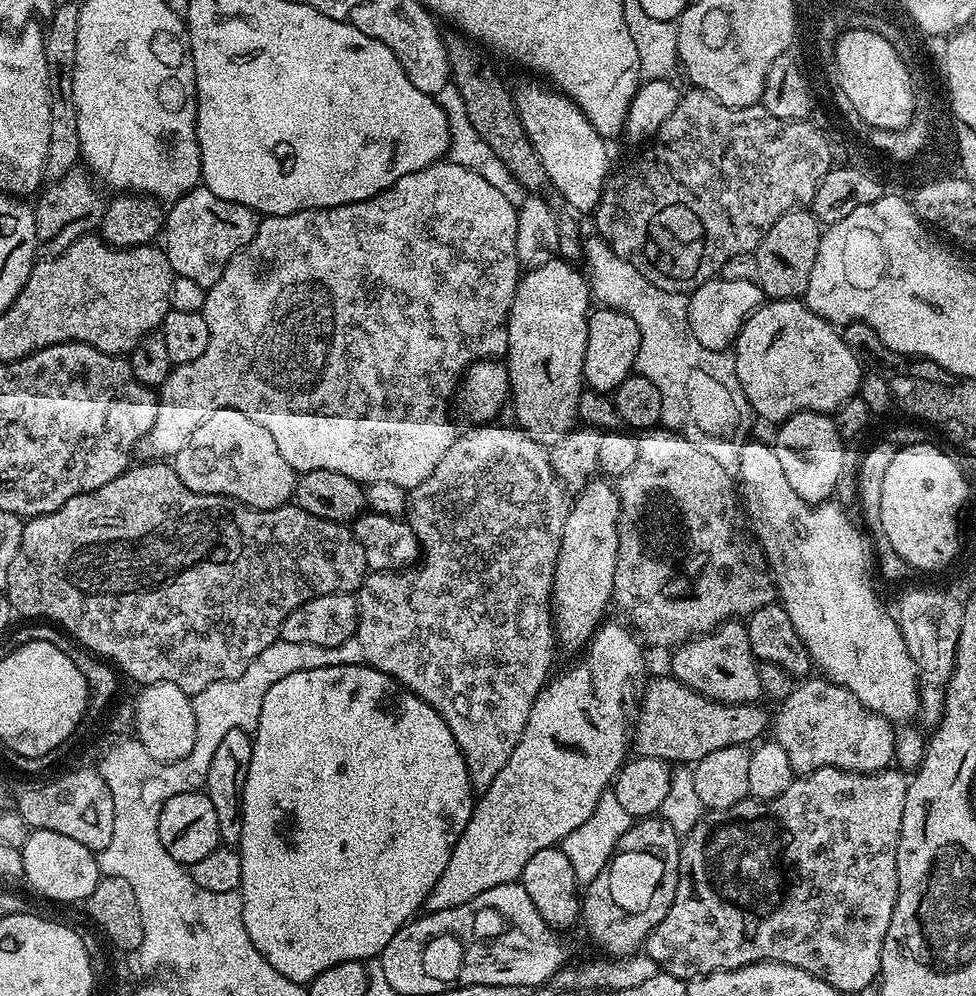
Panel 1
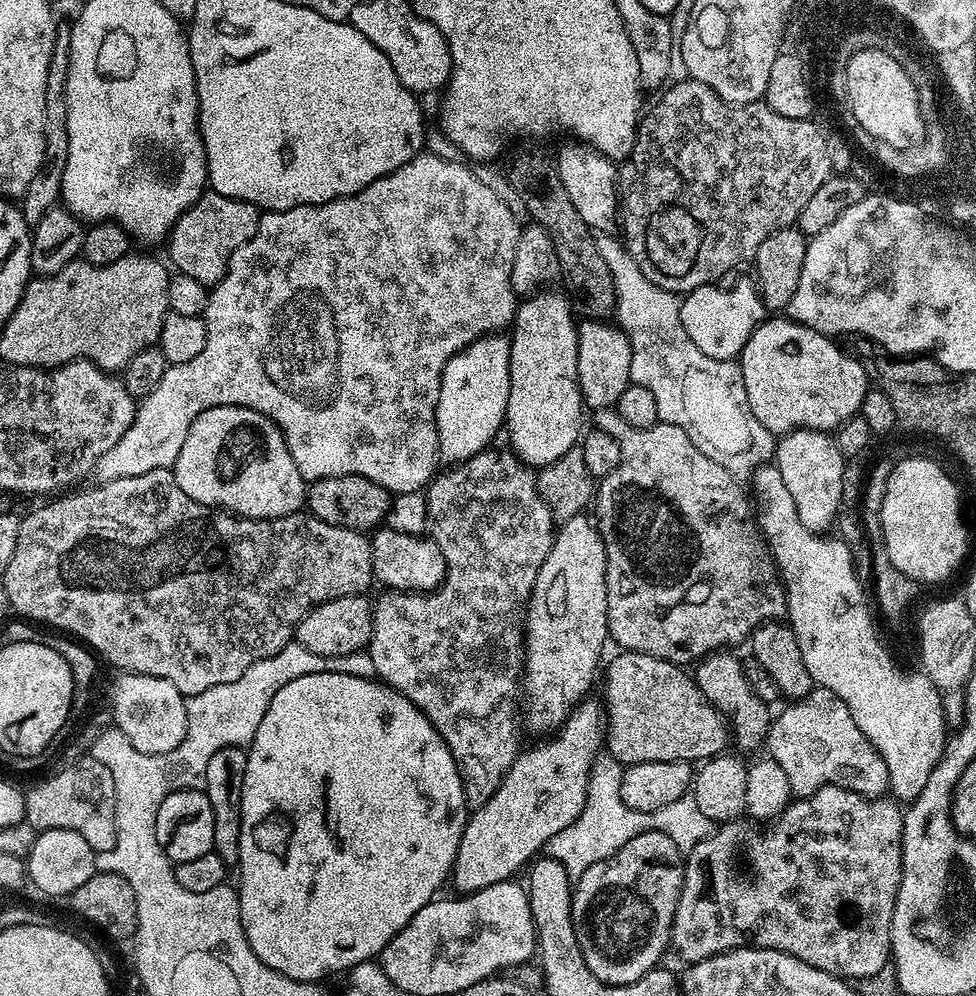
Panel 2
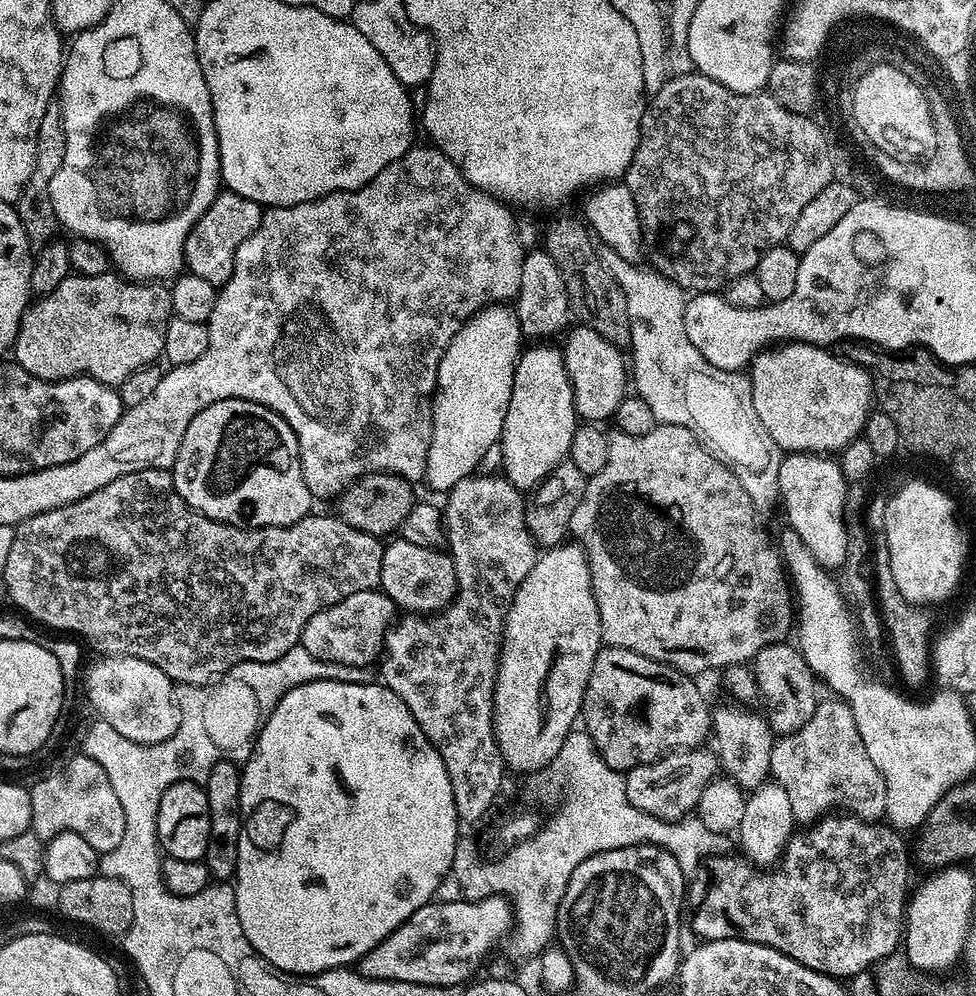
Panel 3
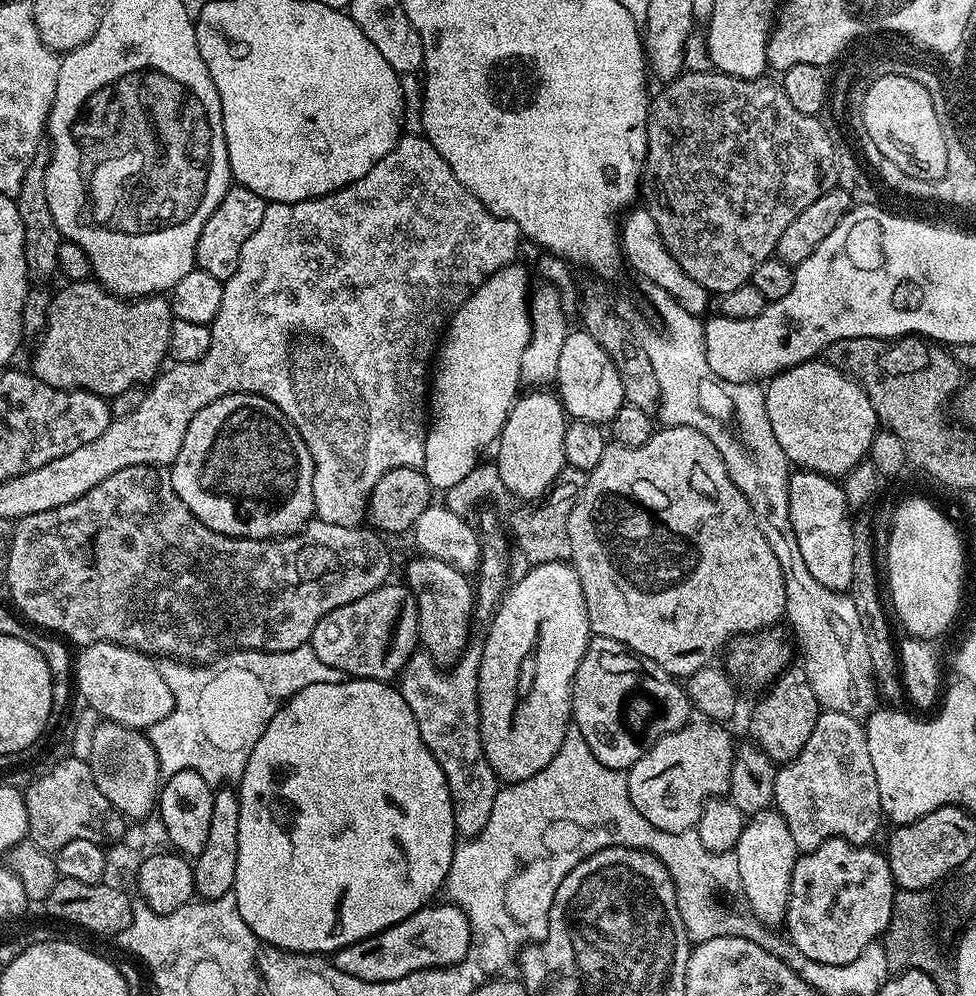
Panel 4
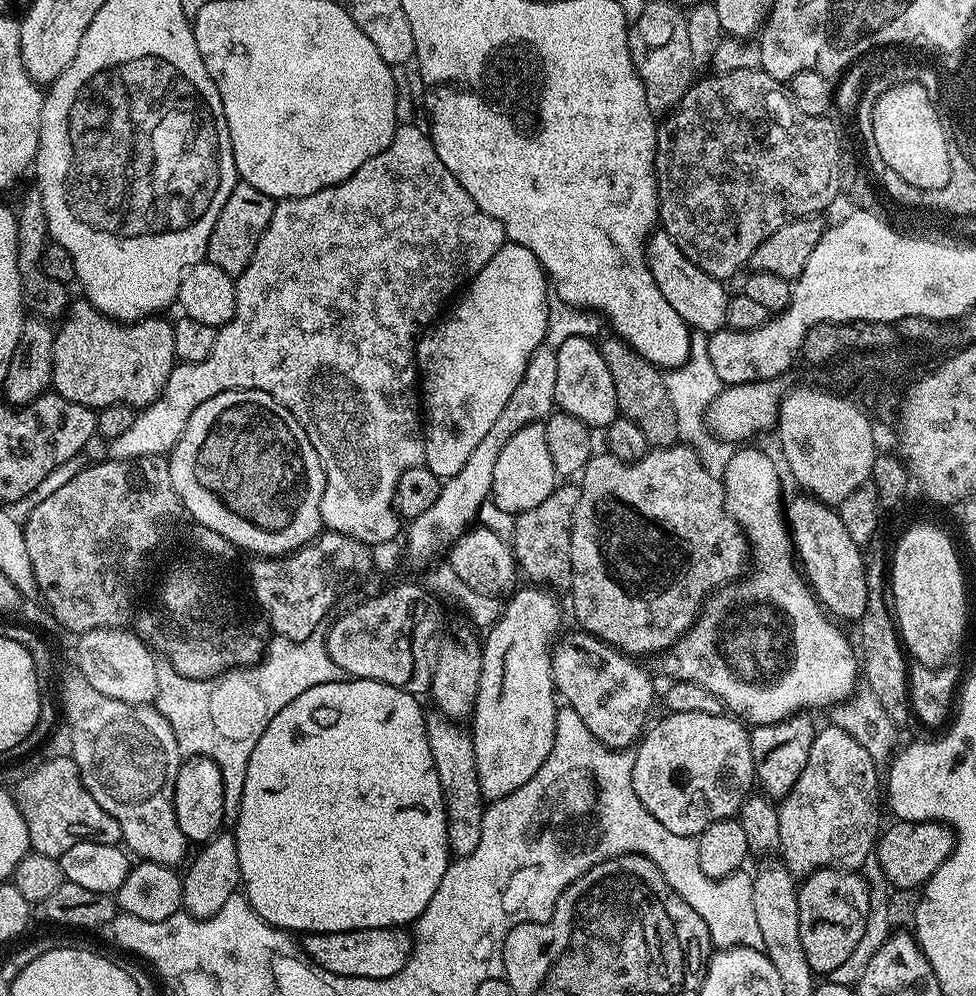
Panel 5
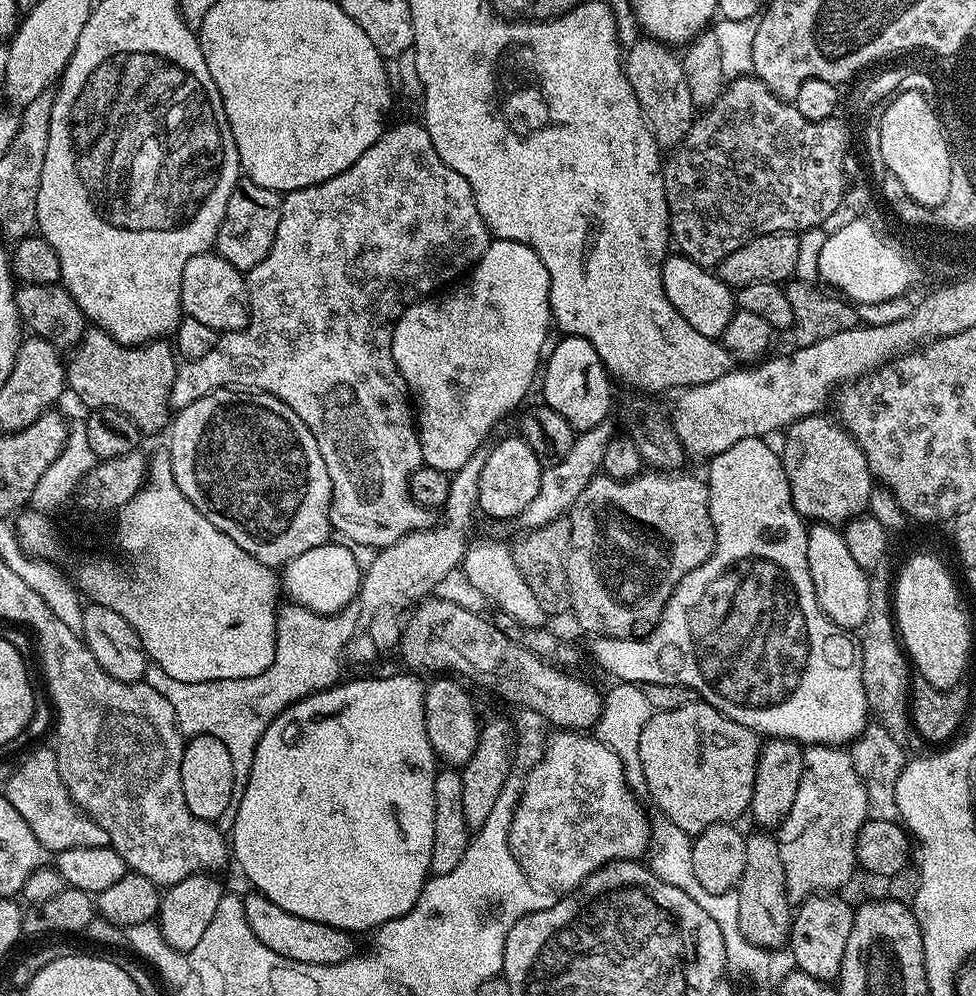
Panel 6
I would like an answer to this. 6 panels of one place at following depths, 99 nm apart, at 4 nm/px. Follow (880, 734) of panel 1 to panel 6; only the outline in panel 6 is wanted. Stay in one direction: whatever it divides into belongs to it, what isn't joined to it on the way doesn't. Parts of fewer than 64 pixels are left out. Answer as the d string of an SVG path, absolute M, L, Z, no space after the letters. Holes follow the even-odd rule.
M835 744L805 747L798 795L778 829L789 901L835 893L858 872L856 842L869 818L866 786L854 770L851 751Z

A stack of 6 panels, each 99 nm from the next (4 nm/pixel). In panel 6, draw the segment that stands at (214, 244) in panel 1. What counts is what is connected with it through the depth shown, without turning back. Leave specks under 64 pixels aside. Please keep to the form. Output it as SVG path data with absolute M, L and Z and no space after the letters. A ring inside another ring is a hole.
M241 178L234 190L230 190L230 199L226 201L226 214L222 214L222 226L218 226L214 245L216 255L226 258L226 262L230 262L230 266L234 266L241 274L246 274L254 266L258 266L258 262L262 262L262 258L270 254L270 246L274 246L274 234L278 234L278 222L282 218L283 205L281 193L266 190L266 186L258 186L258 182Z

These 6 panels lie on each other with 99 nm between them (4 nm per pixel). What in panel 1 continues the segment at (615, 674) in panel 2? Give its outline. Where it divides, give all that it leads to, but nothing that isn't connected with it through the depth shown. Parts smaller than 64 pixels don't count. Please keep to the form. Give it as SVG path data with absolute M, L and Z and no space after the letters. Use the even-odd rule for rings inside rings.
M665 674L650 681L644 688L640 713L634 716L635 751L642 756L669 762L677 760L677 765L692 766L697 760L706 758L706 754L714 754L714 750L751 745L770 728L770 712L762 705L760 702L721 704Z

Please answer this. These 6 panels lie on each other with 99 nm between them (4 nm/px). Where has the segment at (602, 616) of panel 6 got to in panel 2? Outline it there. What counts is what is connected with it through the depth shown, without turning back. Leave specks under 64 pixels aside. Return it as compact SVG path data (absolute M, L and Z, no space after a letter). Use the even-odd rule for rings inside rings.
M615 407L595 409L594 416L595 427L613 436L620 447L620 464L599 481L594 492L594 523L600 529L606 554L606 610L611 643L621 644L619 647L629 652L641 652L659 660L669 660L677 666L692 666L714 652L731 649L731 644L740 644L743 640L745 643L759 624L779 621L788 611L784 581L780 579L776 561L768 549L768 542L760 532L753 501L747 491L744 493L740 489L741 481L722 466L718 466L714 458L698 450L690 434L686 434L686 430L678 426L661 422L649 428L635 428L630 426L630 422L626 422L626 418L622 418L622 414L616 412Z

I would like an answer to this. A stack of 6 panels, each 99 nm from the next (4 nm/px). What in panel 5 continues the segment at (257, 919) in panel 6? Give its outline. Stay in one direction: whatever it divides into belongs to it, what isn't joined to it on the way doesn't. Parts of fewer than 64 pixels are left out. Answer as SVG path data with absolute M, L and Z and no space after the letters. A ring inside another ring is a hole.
M363 928L349 932L314 932L305 935L302 940L302 952L322 970L330 974L357 976L381 980L390 978L406 966L410 955L410 939L407 931L395 928Z

